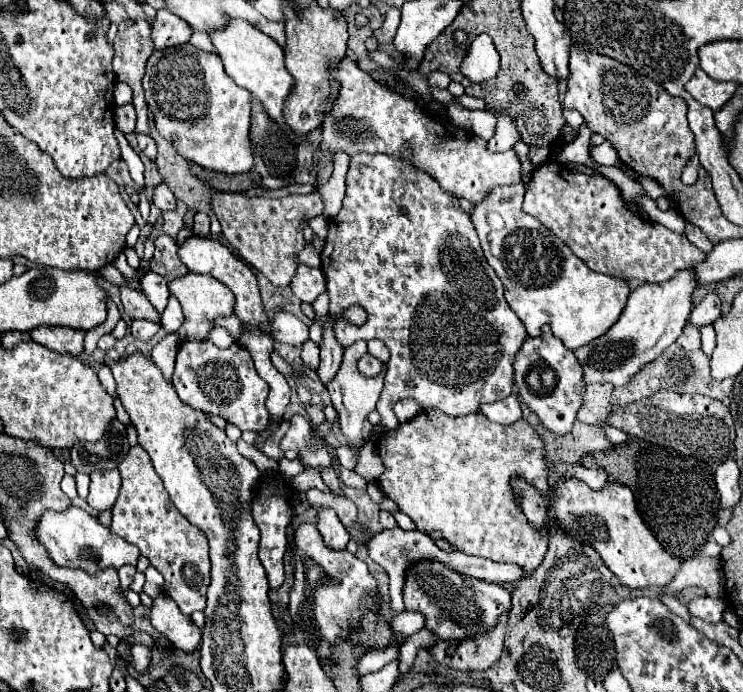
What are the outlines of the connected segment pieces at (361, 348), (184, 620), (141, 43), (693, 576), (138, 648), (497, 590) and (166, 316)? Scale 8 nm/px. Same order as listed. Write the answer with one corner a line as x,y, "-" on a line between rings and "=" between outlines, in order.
356,341
354,345
344,347
342,365
340,365
336,377
330,381
330,387
326,387
328,393
330,393
332,405
334,405
334,409
336,409
338,415
340,415
340,429
342,429
342,433
348,437
350,445
352,445
356,451
362,449
362,445
364,445
364,429
362,429
362,425
364,425
366,415
368,415
370,411
374,411
376,401
380,399
380,391
382,391
382,387
384,387
384,375
386,375
386,371
382,371
382,375
378,375
378,377
374,377
374,379
368,379
368,377
360,375
360,371
358,371
356,365
358,365
358,359
360,359
364,353
366,353
366,341
=
160,593
154,599
150,615
152,615
152,625
164,637
168,637
168,641
176,649
192,653
200,647
200,637
202,637
200,627
196,627
188,615
182,615
178,605
168,595
=
126,19
118,25
118,35
114,37
114,49
116,49
116,57
114,57
114,73
118,77
118,81
128,83
134,89
134,107
138,113
138,125
136,125
136,133
146,133
152,135
150,125
148,125
148,107
144,101
144,91
142,91
142,75
144,75
144,67
148,57
154,51
154,43
150,39
150,23
146,19
=
720,555
694,557
684,561
674,581
660,595
660,601
664,601
672,613
678,613
678,617
682,617
688,623
690,621
688,609
682,609
682,603
672,595
682,591
684,587
702,587
706,589
706,595
724,595
724,575
720,567
=
154,643
152,647
146,647
146,645
130,645
132,667
134,667
138,673
146,673
146,671
148,671
150,661
152,661
152,651
154,651
154,647
158,647
158,643
=
420,561
406,573
404,605
408,611
424,613
426,627
436,633
436,639
462,641
478,631
488,631
494,627
498,615
510,609
512,595
496,583
486,583
448,571
438,561
=
170,297
168,307
162,313
160,325
166,329
166,333
178,333
178,329
182,325
182,319
184,319
184,315
182,315
182,307
180,307
178,299
176,297

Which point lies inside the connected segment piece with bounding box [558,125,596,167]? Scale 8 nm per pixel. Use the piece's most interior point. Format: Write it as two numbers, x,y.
577,152

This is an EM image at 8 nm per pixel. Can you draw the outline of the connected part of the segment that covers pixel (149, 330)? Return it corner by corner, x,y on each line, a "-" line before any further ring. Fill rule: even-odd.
134,319
130,323
130,333
136,337
136,339
142,339
142,341
148,341
152,339
156,333
158,333
160,325
158,323
152,323
152,321
146,321
146,319

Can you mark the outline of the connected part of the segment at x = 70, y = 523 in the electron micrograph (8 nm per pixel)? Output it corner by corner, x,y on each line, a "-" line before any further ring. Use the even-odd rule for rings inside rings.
68,507
66,511
44,511
34,525
34,537
38,539
38,543
42,543
46,555
50,555
54,565
82,569
86,573
96,573
100,569
110,567
120,569
126,563
136,565
140,557
138,547
126,543
124,539
114,535
108,527
100,525
96,517
88,515
78,507

